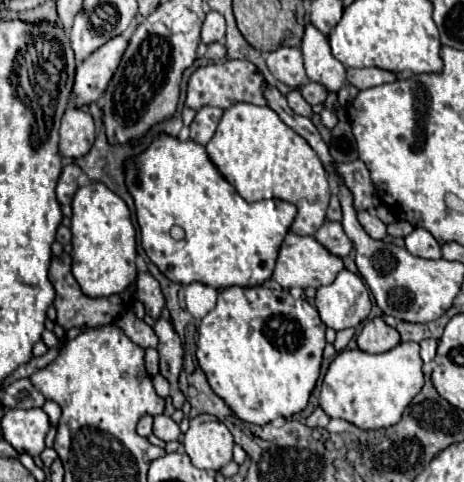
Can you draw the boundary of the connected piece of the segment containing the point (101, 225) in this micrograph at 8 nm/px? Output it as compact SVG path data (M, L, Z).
M90 183L76 191L72 201L72 273L82 287L82 291L90 297L108 297L114 293L122 293L128 285L136 281L136 231L130 221L130 211L116 193L112 193L104 183Z

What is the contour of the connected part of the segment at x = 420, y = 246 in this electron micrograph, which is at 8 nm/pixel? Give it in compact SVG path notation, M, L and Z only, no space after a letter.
M414 229L406 239L406 249L416 255L416 257L424 257L424 259L440 259L442 253L440 253L440 245L438 241L432 237L430 231L426 229Z

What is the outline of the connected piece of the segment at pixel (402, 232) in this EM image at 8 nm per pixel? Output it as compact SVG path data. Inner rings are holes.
M394 221L388 225L388 235L390 237L406 237L414 227L408 221Z

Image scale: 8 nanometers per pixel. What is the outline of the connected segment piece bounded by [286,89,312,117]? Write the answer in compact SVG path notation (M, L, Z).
M292 89L286 99L288 99L288 105L294 113L298 113L302 117L312 117L312 107L306 103L306 99L300 95L298 89Z

